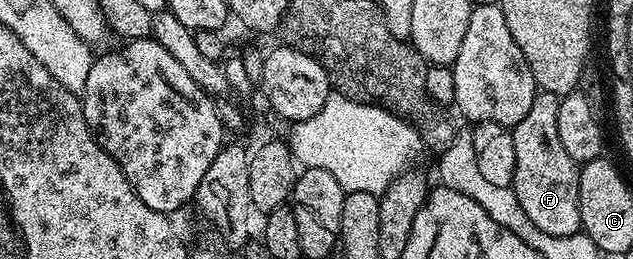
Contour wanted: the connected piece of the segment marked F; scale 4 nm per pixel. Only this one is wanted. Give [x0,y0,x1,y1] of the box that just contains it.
[511,91,581,237]

